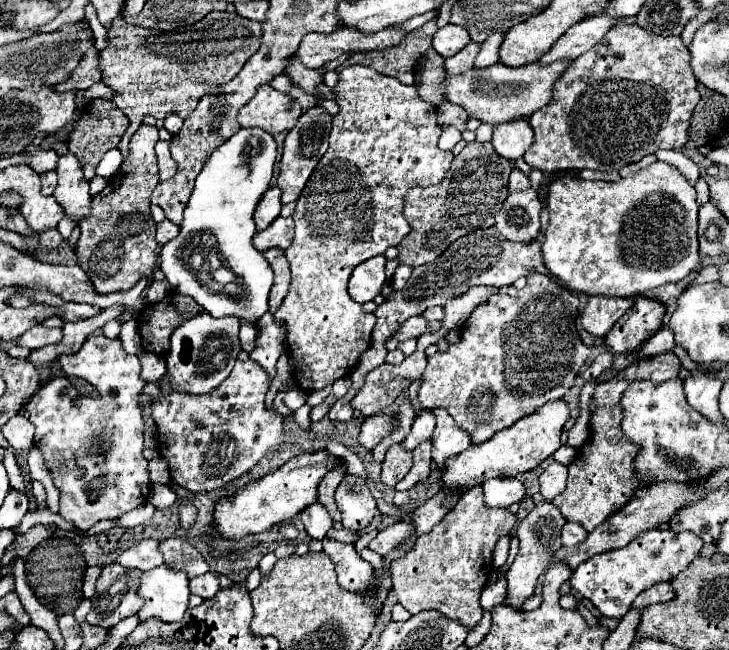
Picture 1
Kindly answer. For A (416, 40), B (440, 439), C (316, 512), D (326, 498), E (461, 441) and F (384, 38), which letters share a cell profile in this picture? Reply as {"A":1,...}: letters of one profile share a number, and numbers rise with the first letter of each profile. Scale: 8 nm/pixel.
{"A":1,"B":2,"C":3,"D":4,"E":2,"F":5}

